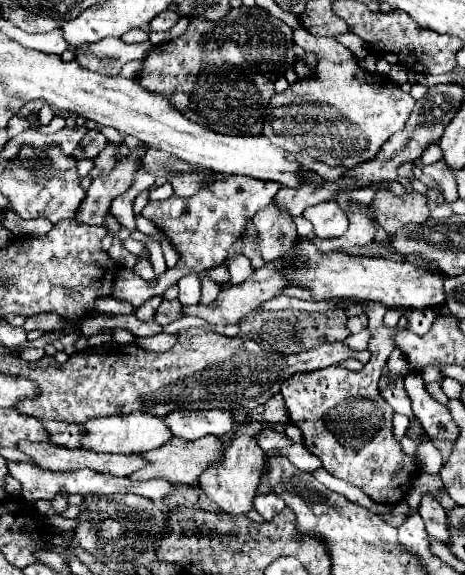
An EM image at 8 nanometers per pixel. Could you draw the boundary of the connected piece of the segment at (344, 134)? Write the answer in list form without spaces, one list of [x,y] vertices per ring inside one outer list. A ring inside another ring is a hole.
[[[303,27],[293,30],[293,41],[306,50],[316,52],[319,58],[319,68],[311,78],[301,78],[293,84],[293,88],[287,88],[285,92],[277,94],[271,102],[271,110],[265,116],[263,122],[263,134],[277,146],[297,154],[307,152],[309,156],[327,162],[329,166],[359,166],[361,162],[369,162],[369,158],[375,158],[383,146],[397,130],[405,128],[405,122],[409,120],[409,114],[413,112],[415,98],[409,92],[403,92],[389,76],[371,74],[363,70],[355,58],[351,58],[351,52],[341,46],[334,38],[313,36]]]

